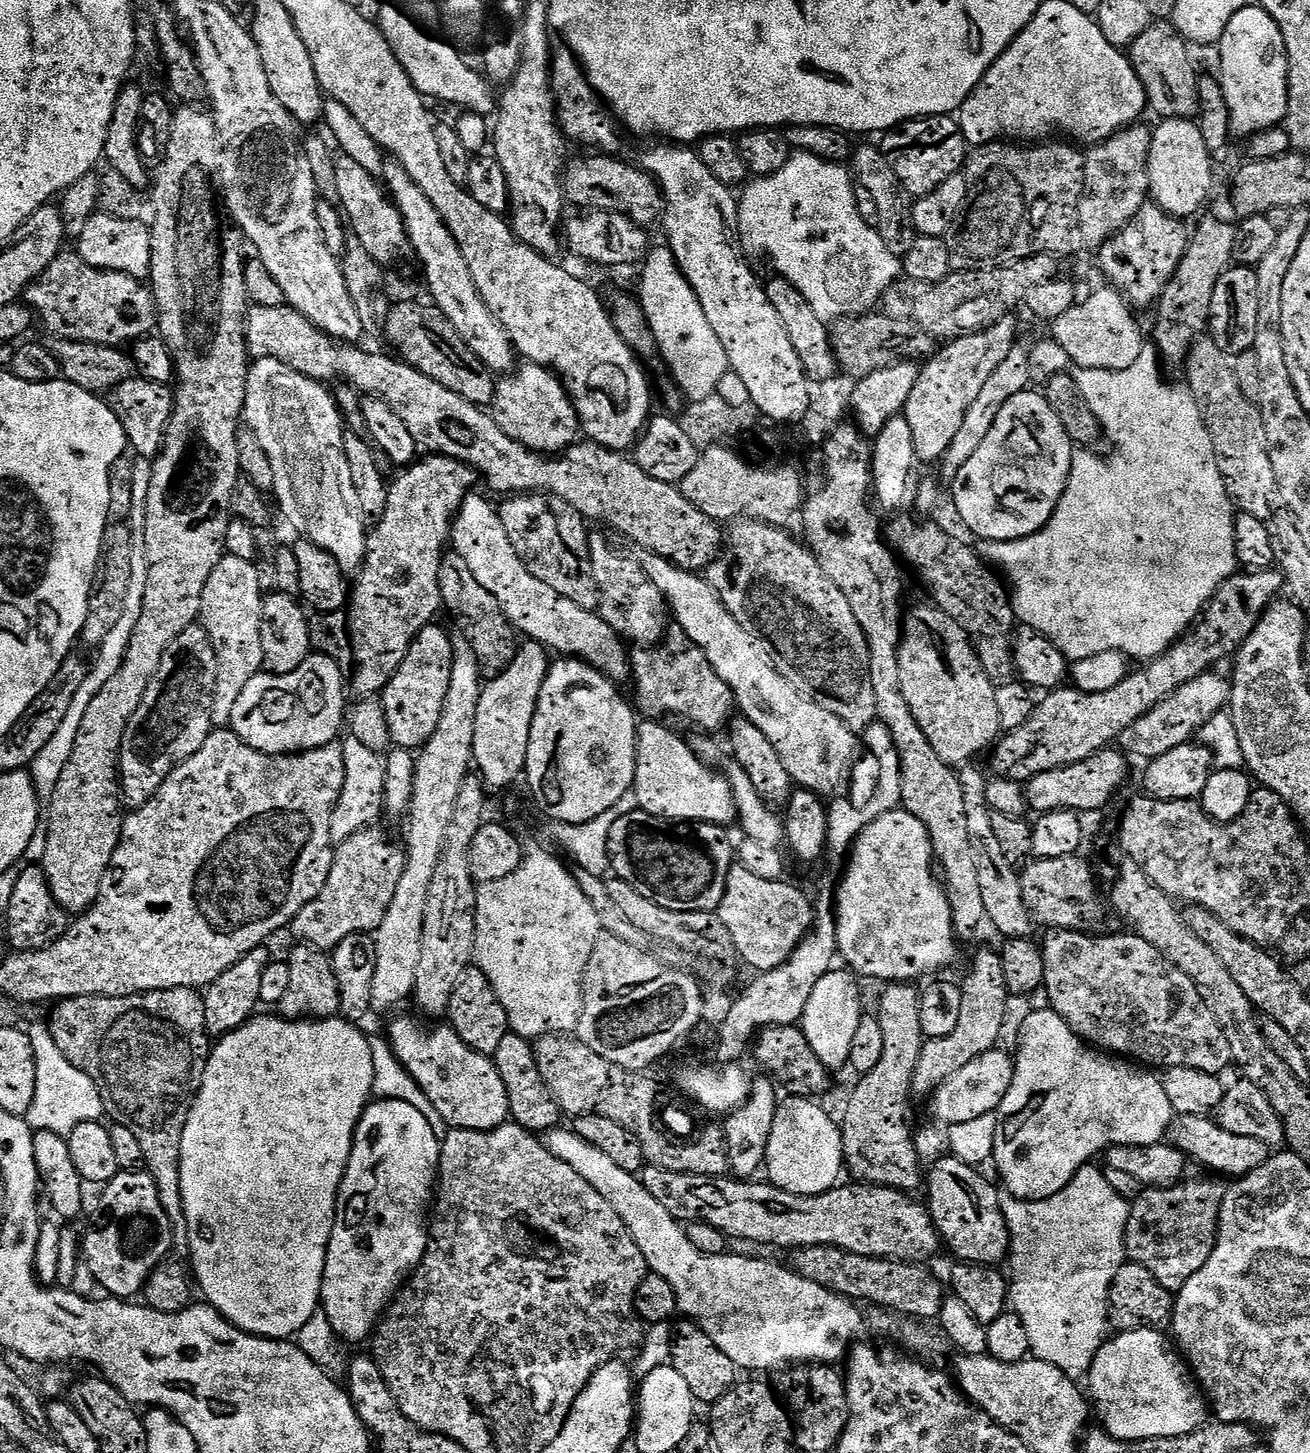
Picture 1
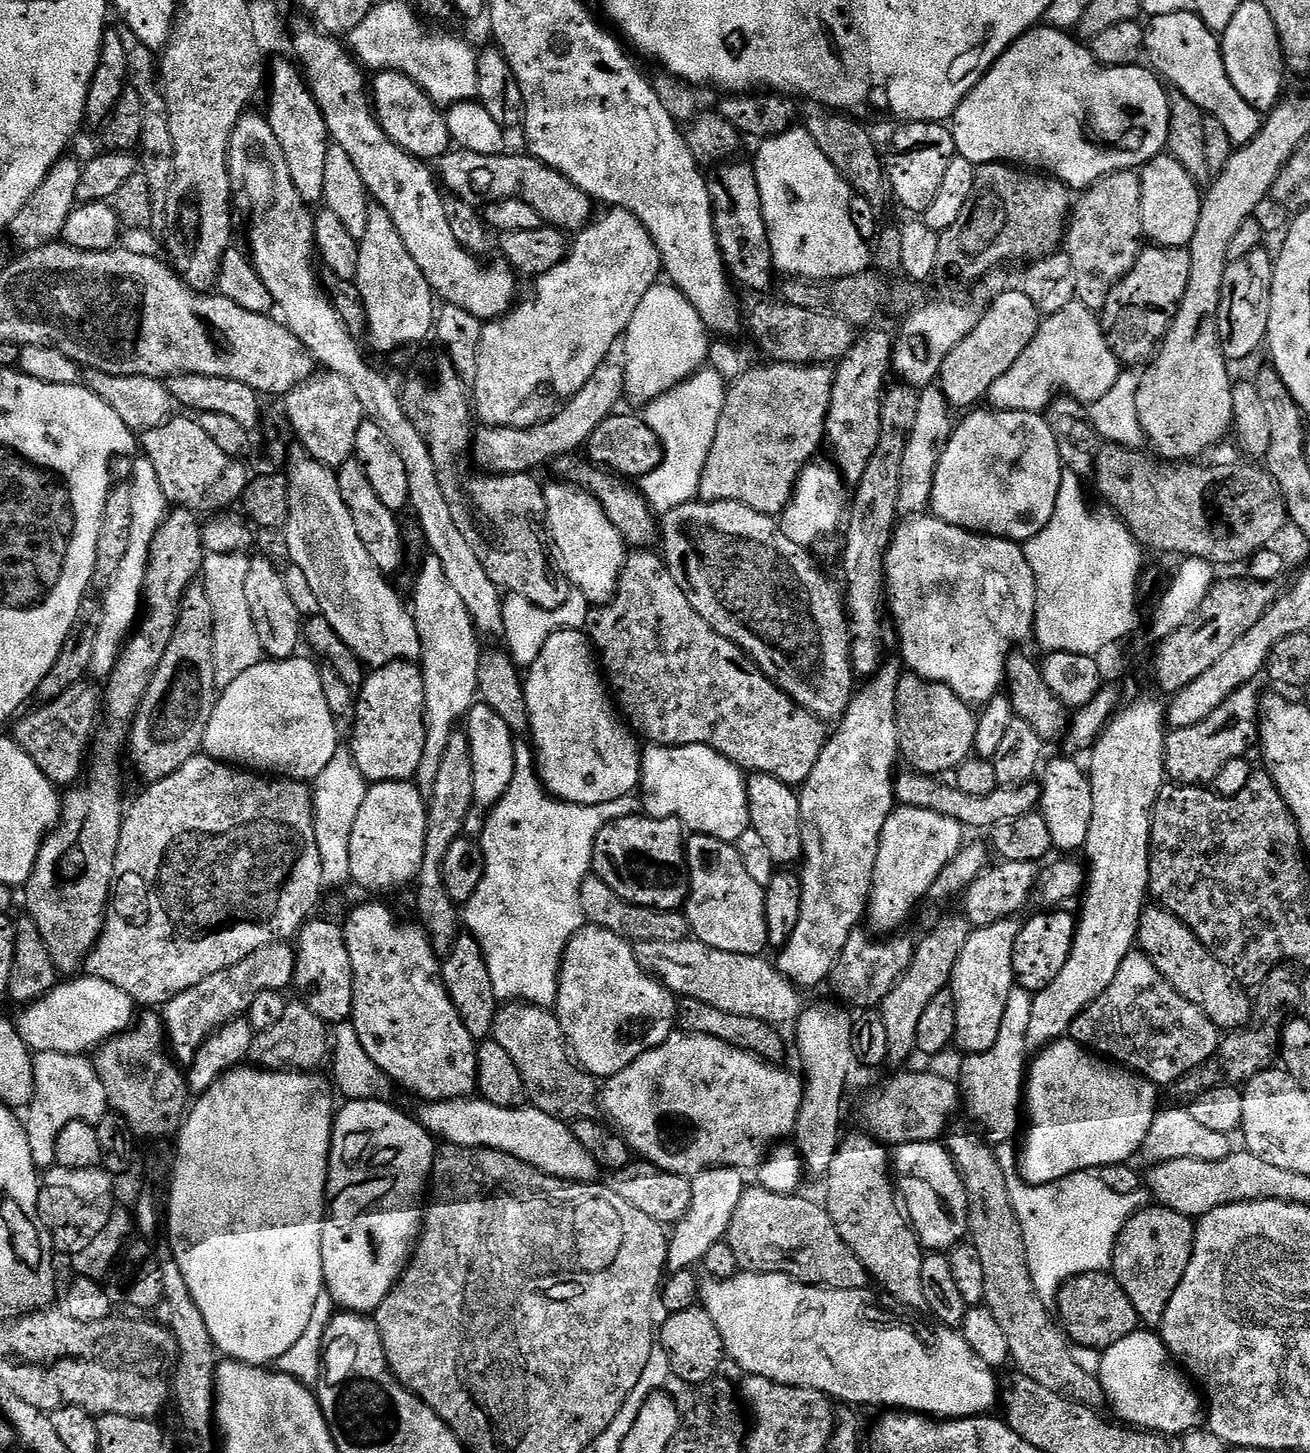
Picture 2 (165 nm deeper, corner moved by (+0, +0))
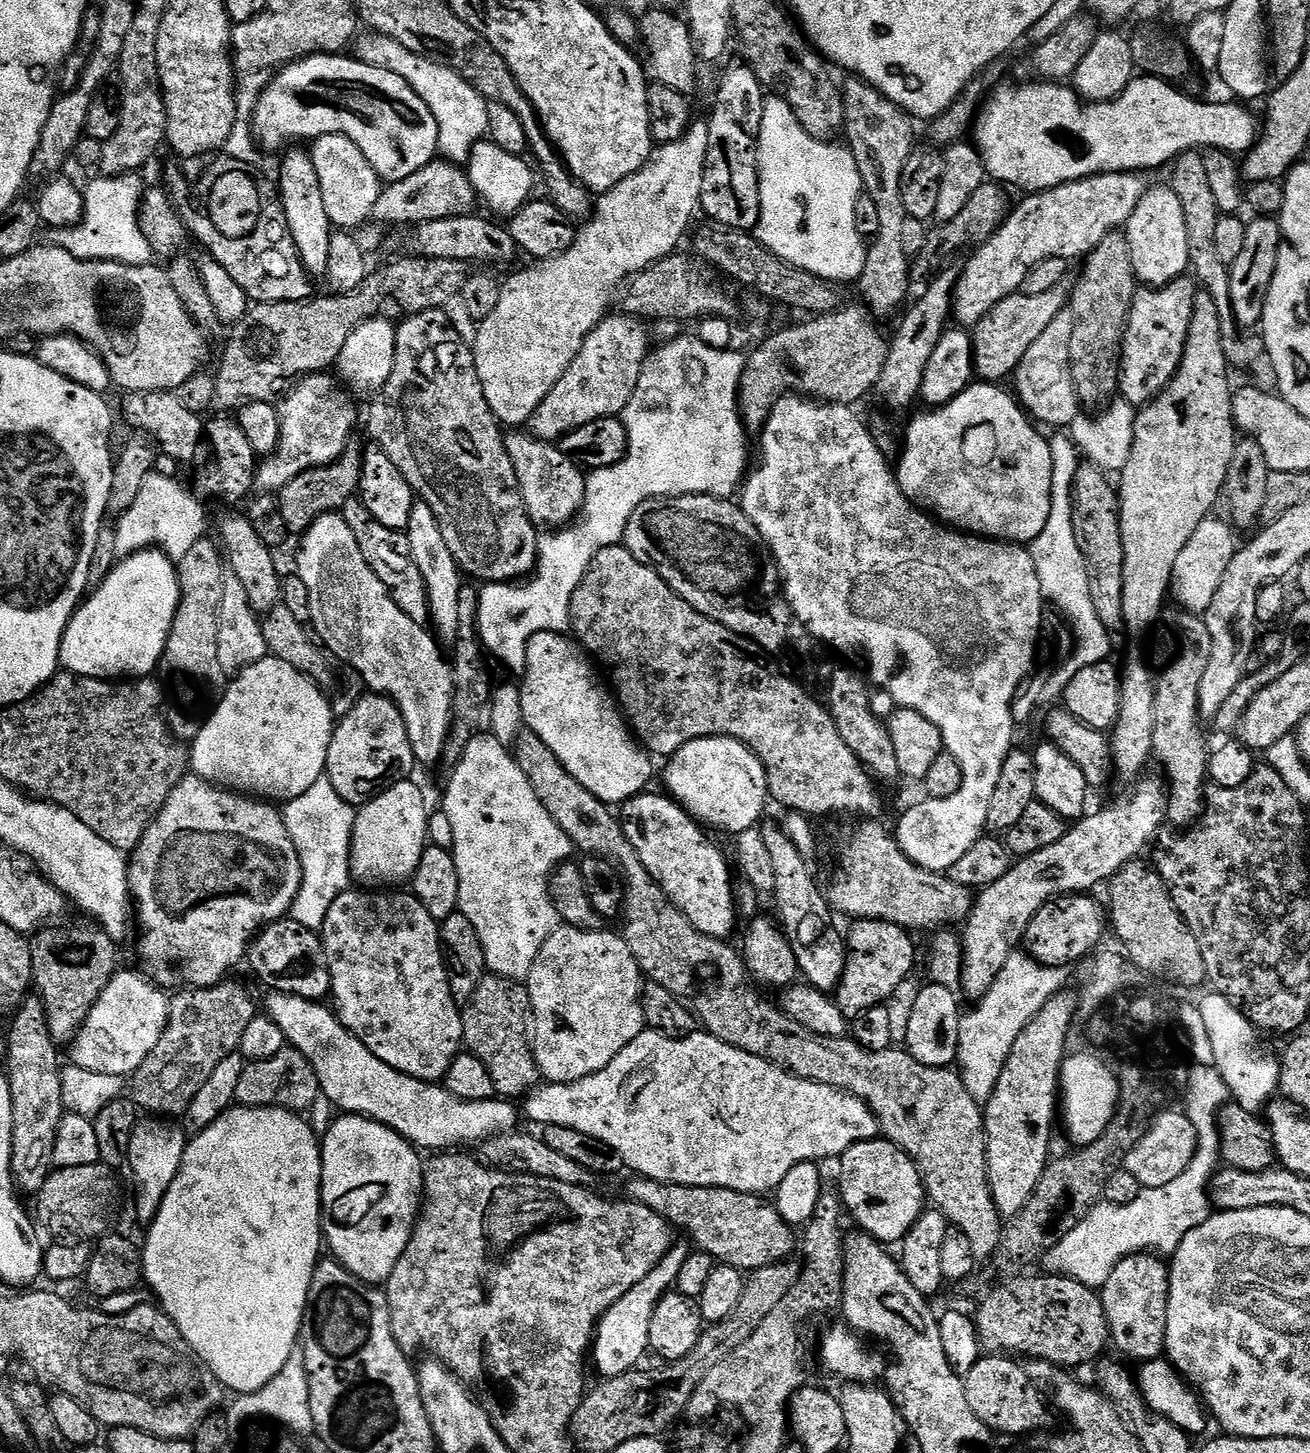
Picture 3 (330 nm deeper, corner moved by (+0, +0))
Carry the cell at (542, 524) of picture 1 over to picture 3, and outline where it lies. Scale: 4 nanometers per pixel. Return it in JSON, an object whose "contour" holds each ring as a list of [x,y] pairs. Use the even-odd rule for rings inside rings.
{"contour":[[[443,308],[414,312],[401,320],[404,321],[399,321],[396,329],[394,368],[390,373],[389,381],[382,386],[380,392],[371,397],[370,403],[372,405],[368,408],[368,432],[372,435],[371,443],[375,447],[381,448],[388,455],[390,462],[394,462],[394,466],[398,466],[402,478],[406,478],[406,482],[410,482],[413,493],[423,503],[428,504],[430,510],[434,510],[434,518],[438,518],[438,526],[442,530],[442,539],[446,541],[446,547],[450,550],[450,554],[454,554],[461,573],[468,575],[469,572],[474,579],[480,580],[479,582],[491,582],[493,584],[523,581],[525,578],[531,577],[537,569],[536,559],[540,556],[538,528],[528,517],[528,511],[518,486],[518,474],[514,472],[514,462],[510,462],[510,454],[506,450],[505,433],[502,431],[502,425],[490,410],[490,406],[484,397],[482,382],[478,378],[478,370],[476,369],[476,356],[471,347],[464,345],[458,334],[455,333],[454,327],[451,326]]]}

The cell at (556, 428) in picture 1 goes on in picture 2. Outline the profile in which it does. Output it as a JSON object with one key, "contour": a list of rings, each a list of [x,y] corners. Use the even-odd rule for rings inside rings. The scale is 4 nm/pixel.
{"contour":[[[612,208],[605,212],[608,213],[601,220],[593,219],[587,228],[581,228],[579,232],[575,233],[564,261],[554,270],[535,277],[536,293],[529,300],[522,301],[523,299],[521,299],[507,316],[483,325],[480,357],[477,360],[478,376],[474,385],[474,412],[479,419],[480,416],[484,419],[481,421],[485,425],[494,428],[529,428],[546,422],[554,413],[559,412],[574,394],[578,394],[578,390],[582,390],[582,386],[586,386],[586,382],[590,382],[590,378],[594,378],[594,370],[598,370],[598,366],[609,359],[608,351],[615,344],[617,347],[618,341],[630,326],[630,318],[634,318],[634,310],[638,310],[638,302],[642,302],[646,290],[650,290],[661,279],[660,252],[656,248],[656,243],[650,238],[646,226],[642,226],[642,222],[633,212],[628,212],[624,208]]]}

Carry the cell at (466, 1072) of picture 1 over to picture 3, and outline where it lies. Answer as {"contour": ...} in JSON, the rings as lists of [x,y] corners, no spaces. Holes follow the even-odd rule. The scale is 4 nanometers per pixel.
{"contour":[[[349,890],[338,898],[334,898],[334,906],[330,906],[330,914],[326,914],[322,939],[332,979],[330,1000],[333,1000],[331,1003],[334,1005],[340,1025],[350,1034],[354,1034],[354,1038],[358,1038],[358,1042],[362,1042],[362,1046],[366,1046],[366,1050],[370,1050],[370,1054],[374,1054],[374,1058],[382,1058],[382,1062],[386,1062],[386,1066],[394,1066],[394,1070],[398,1070],[410,1078],[429,1082],[443,1081],[452,1063],[457,1056],[461,1055],[464,1048],[464,1017],[461,1005],[457,1004],[450,990],[448,965],[444,963],[444,948],[440,944],[440,925],[430,914],[430,910],[426,910],[426,906],[422,906],[419,898],[408,890]]]}

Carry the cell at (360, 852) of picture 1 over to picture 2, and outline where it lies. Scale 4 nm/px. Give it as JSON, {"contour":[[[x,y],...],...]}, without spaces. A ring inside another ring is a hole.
{"contour":[[[291,943],[267,944],[262,946],[262,950],[254,950],[254,954],[246,954],[242,962],[234,962],[234,966],[218,970],[218,974],[210,974],[210,978],[202,978],[198,986],[190,986],[190,990],[178,994],[178,998],[174,998],[162,1008],[166,1043],[171,1055],[181,1065],[191,1065],[197,1050],[219,1028],[243,1017],[250,1002],[254,1002],[254,998],[258,998],[262,990],[284,992],[287,984],[289,987],[293,983],[292,975],[295,969],[296,954]]]}

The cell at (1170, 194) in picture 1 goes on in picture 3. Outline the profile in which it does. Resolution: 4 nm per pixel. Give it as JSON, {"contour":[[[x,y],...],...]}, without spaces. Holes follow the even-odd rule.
{"contour":[[[1171,186],[1149,187],[1138,206],[1134,206],[1134,214],[1130,214],[1122,231],[1130,246],[1134,274],[1141,285],[1161,288],[1189,271],[1190,245],[1186,239],[1186,218],[1182,215],[1182,202],[1178,202],[1178,194]]]}

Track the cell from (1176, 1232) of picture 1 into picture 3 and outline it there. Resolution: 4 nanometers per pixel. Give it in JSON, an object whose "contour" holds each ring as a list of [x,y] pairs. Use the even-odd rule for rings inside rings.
{"contour":[[[1159,1255],[1124,1256],[1110,1270],[1104,1287],[1099,1289],[1100,1301],[1106,1310],[1106,1322],[1111,1343],[1124,1356],[1135,1362],[1158,1360],[1165,1355],[1166,1314],[1168,1313],[1169,1265]]]}

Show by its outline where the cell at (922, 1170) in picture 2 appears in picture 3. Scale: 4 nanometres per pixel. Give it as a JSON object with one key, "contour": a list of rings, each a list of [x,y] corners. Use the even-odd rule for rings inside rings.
{"contour":[[[877,1138],[850,1146],[838,1164],[838,1195],[845,1213],[856,1219],[855,1227],[885,1246],[899,1245],[926,1209],[924,1179],[916,1163],[897,1144]]]}

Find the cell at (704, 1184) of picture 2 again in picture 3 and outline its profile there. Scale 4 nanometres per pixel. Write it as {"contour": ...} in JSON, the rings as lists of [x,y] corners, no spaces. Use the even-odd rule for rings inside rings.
{"contour":[[[673,1243],[672,1249],[665,1254],[662,1262],[658,1262],[658,1266],[654,1266],[654,1270],[650,1270],[650,1274],[646,1274],[646,1278],[642,1278],[638,1286],[628,1290],[596,1325],[590,1360],[591,1363],[592,1360],[596,1363],[601,1377],[621,1376],[633,1371],[639,1365],[636,1363],[643,1358],[644,1352],[646,1354],[649,1351],[651,1318],[660,1299],[675,1289],[678,1274],[682,1274],[682,1266],[688,1261],[690,1248],[685,1244]]]}

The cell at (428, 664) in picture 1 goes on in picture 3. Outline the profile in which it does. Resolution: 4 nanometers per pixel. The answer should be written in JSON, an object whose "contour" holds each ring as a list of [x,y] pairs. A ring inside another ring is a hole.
{"contour":[[[365,694],[350,710],[350,714],[339,717],[332,730],[332,741],[328,751],[326,778],[342,794],[342,798],[353,806],[363,806],[390,790],[396,783],[407,781],[412,771],[417,771],[416,755],[410,746],[406,722],[398,706],[387,696]]]}

